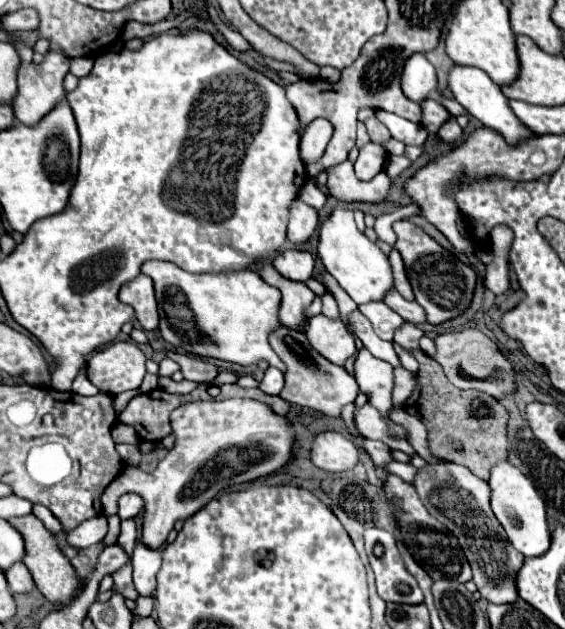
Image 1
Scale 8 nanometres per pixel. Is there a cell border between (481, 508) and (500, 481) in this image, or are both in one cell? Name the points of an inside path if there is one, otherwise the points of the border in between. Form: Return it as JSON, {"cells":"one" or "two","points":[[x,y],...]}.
{"cells":"two","points":[[488,482],[493,513],[497,517],[498,522],[503,526],[503,529],[505,529],[511,545],[526,558]]}

